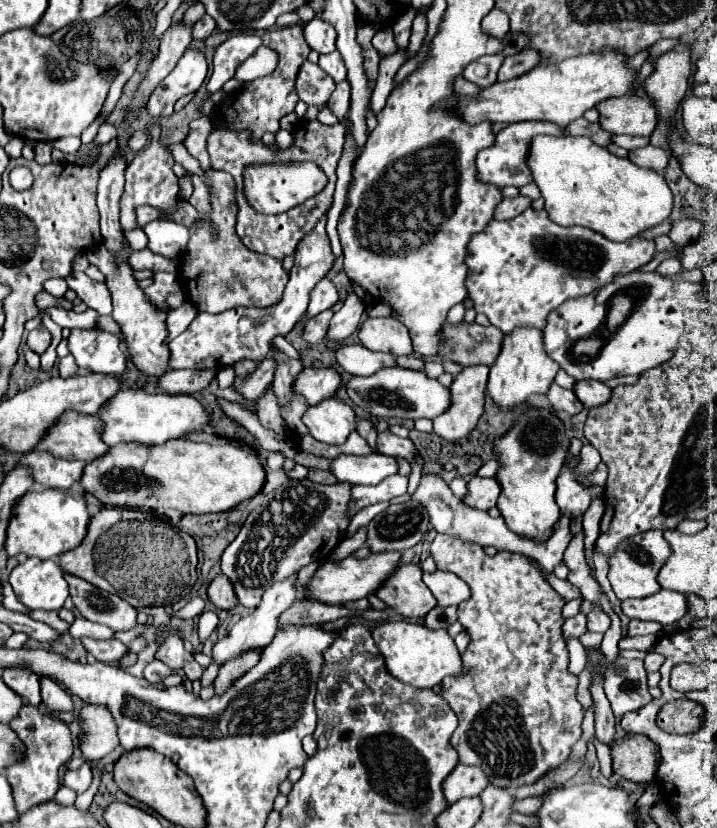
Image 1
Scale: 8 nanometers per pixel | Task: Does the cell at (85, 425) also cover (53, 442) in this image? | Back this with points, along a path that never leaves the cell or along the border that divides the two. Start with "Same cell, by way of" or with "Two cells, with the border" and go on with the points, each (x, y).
Same cell, by way of (68, 433)

